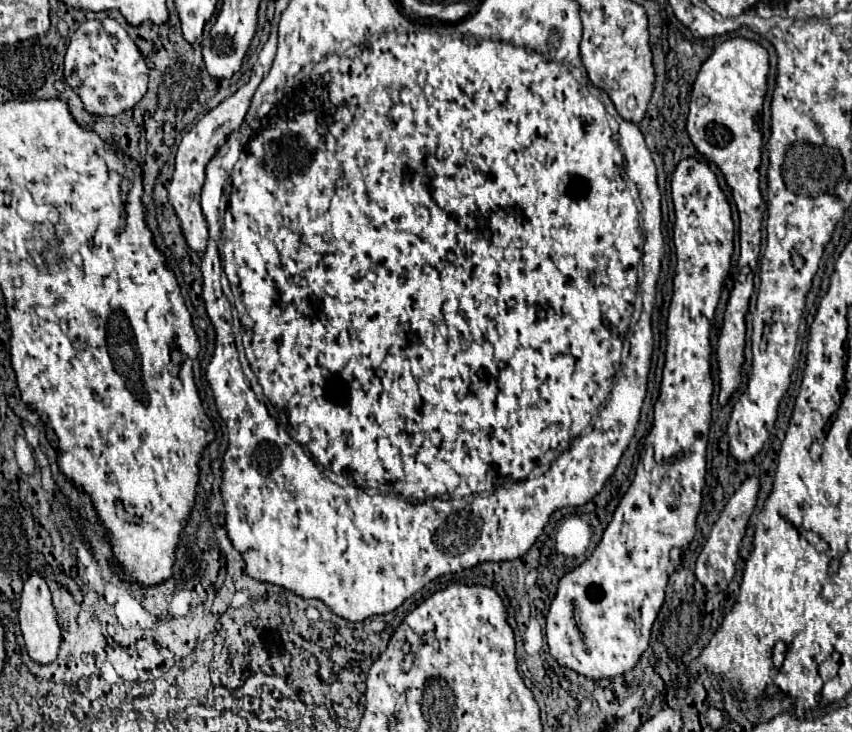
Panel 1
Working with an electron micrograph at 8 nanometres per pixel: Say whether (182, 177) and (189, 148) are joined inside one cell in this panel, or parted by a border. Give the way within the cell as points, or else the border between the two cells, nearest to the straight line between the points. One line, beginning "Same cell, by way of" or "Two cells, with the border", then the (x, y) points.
Same cell, by way of (186, 163)

